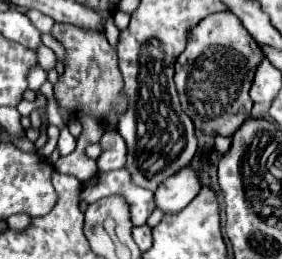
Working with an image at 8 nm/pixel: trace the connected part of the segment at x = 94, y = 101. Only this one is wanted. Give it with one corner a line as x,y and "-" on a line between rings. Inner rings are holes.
55,23
51,33
63,43
67,51
65,73
55,85
57,101
75,115
79,115
81,111
89,111
91,115
103,119
111,107
117,107
117,111
123,113
125,97
121,97
123,81
117,65
117,51
109,45
105,33
101,29
85,29
69,23

